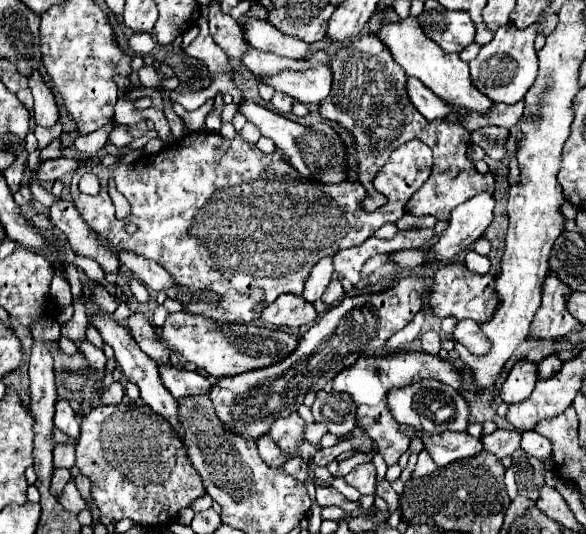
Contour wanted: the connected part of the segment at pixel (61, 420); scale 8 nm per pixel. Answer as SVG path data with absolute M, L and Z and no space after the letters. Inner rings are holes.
M58 400L56 402L56 414L54 414L54 424L70 438L80 436L80 424L74 416L74 410L68 400Z

